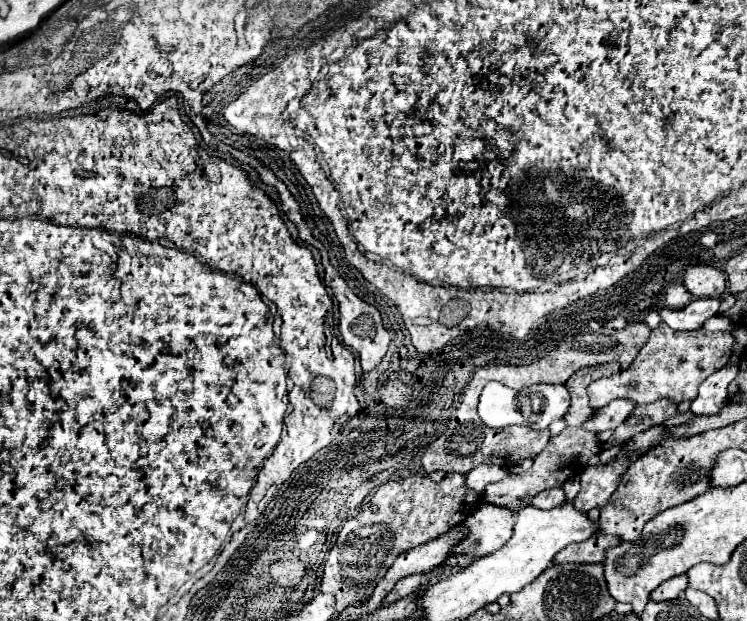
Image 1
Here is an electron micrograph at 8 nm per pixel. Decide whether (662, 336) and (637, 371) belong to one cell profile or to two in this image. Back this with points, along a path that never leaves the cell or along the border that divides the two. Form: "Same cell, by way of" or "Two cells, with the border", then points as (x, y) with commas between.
Same cell, by way of (641, 368)

